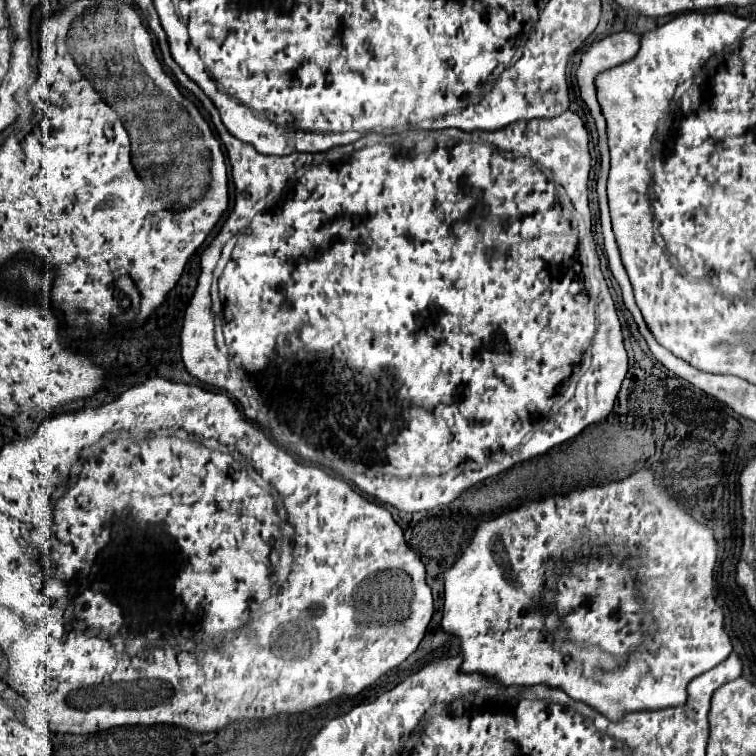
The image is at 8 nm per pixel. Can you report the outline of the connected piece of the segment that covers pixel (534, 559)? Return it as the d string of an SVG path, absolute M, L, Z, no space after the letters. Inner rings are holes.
M639 469L633 475L629 475L621 481L607 483L607 485L571 491L565 496L549 495L543 499L525 501L523 505L519 505L515 509L503 511L501 515L493 517L491 521L479 523L475 527L475 533L473 533L469 545L465 547L465 551L459 555L459 559L453 563L453 567L449 567L443 573L445 607L443 607L441 627L445 633L459 637L459 647L461 647L461 657L463 657L463 663L461 663L463 673L479 673L501 685L529 687L529 685L543 683L553 689L563 689L569 697L573 697L575 701L587 703L595 711L603 713L609 721L621 721L627 713L633 713L633 711L653 711L653 709L685 705L687 703L687 685L701 673L705 673L705 671L713 669L715 665L719 665L721 661L725 661L729 657L729 653L733 651L731 637L725 631L723 609L716 600L717 551L719 551L719 543L713 537L713 529L703 523L697 523L683 507L679 507L677 501L673 501L671 495L667 493L667 489L663 489L655 481L651 469ZM544 606L552 607L552 612L561 618L559 626L550 631L550 639L547 639L547 633L543 629Z

